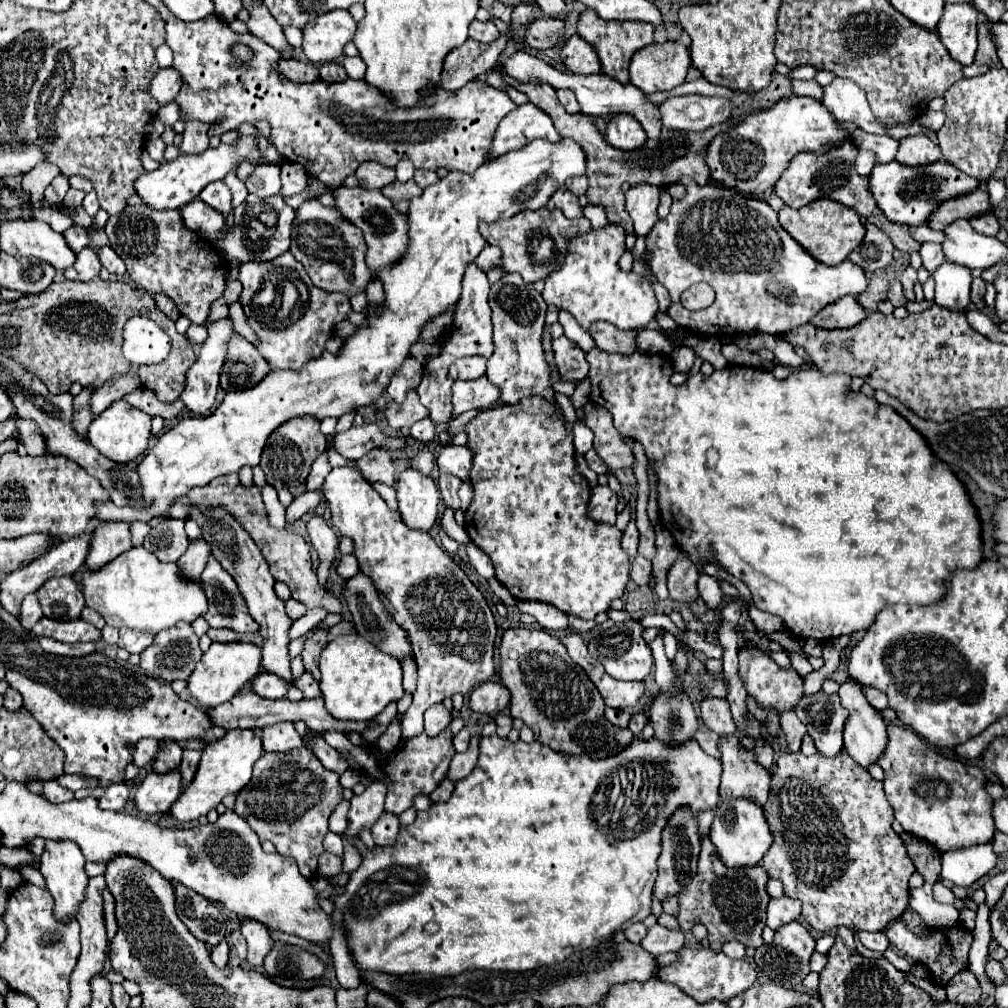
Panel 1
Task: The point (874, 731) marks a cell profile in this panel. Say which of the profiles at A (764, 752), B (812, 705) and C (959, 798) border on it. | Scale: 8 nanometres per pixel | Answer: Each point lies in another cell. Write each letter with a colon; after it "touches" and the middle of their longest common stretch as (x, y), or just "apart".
A: apart
B: touches (845, 720)
C: touches (886, 743)

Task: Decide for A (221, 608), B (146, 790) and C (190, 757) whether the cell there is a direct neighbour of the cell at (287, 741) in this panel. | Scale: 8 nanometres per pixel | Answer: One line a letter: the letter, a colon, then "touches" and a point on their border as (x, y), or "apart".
A: apart
B: apart
C: apart

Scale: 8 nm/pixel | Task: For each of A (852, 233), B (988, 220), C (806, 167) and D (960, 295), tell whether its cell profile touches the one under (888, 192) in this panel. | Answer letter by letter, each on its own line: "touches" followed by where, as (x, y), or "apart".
A: apart
B: apart
C: touches (872, 194)
D: apart

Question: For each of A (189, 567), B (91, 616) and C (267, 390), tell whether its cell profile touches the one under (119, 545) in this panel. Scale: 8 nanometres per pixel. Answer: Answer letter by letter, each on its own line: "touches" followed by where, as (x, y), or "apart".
A: apart
B: apart
C: touches (113, 522)

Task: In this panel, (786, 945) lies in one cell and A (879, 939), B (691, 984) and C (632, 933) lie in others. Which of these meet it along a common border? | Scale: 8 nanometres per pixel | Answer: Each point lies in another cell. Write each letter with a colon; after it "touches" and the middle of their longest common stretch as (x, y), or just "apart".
A: apart
B: touches (754, 966)
C: apart

